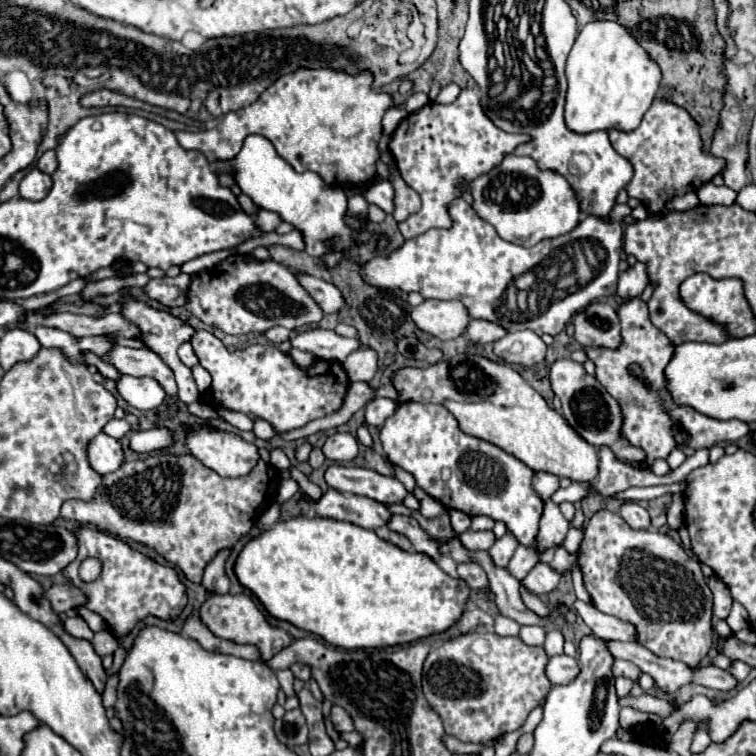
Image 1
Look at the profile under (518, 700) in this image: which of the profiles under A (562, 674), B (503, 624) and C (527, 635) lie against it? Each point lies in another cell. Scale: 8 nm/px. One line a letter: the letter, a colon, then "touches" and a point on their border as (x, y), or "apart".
A: touches (545, 673)
B: touches (503, 635)
C: touches (526, 643)

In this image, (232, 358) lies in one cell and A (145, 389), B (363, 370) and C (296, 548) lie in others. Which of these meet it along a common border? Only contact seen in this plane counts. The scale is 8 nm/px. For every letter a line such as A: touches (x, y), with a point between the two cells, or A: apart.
A: apart
B: touches (346, 372)
C: apart

